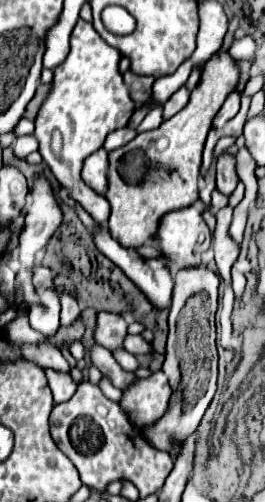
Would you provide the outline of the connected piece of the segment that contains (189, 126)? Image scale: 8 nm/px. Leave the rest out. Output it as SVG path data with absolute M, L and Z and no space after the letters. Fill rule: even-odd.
M214 55L208 63L204 63L204 71L200 77L200 83L190 93L188 105L176 113L172 119L164 121L158 129L146 131L136 135L130 143L124 147L118 147L116 151L108 153L108 189L104 197L108 199L112 207L112 215L108 221L110 233L116 241L122 243L122 247L136 249L150 241L158 229L158 221L164 213L182 209L192 205L198 199L198 177L200 177L200 165L202 165L202 149L212 125L214 115L220 111L224 99L234 91L238 83L238 69L236 61L228 55ZM142 149L148 159L148 171L144 179L138 185L128 185L118 175L118 163L124 157L124 153Z

